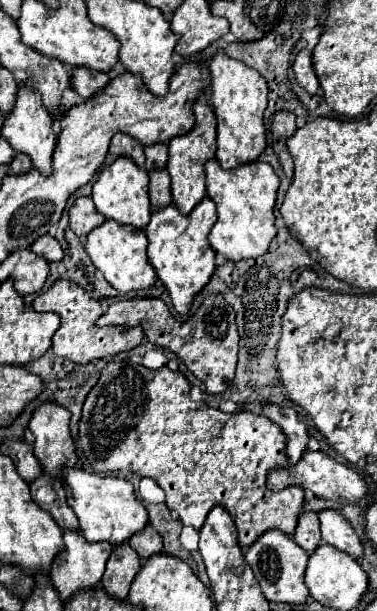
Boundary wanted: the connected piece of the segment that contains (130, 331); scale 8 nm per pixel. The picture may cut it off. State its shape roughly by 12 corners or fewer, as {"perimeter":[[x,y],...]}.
{"perimeter":[[57,279],[33,299],[55,311],[53,351],[89,363],[137,347],[141,327],[97,327],[101,305]]}

